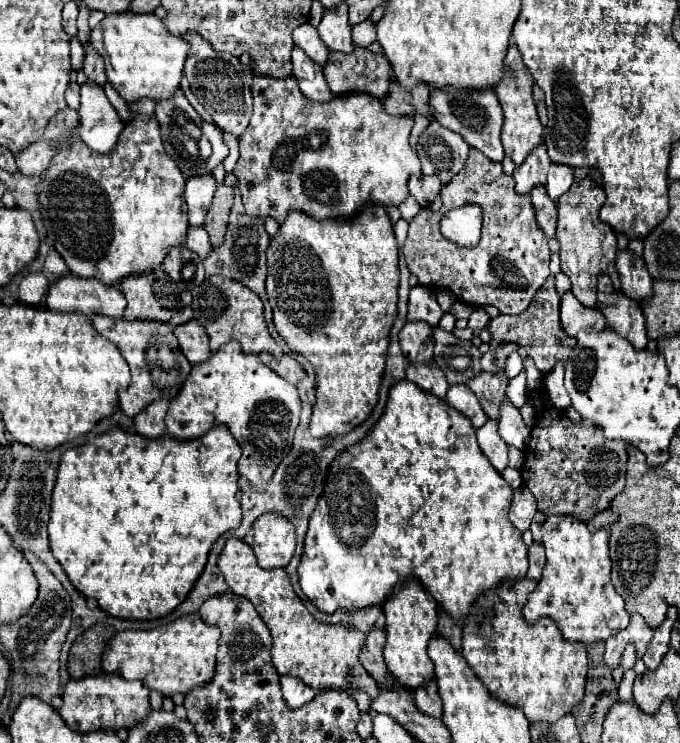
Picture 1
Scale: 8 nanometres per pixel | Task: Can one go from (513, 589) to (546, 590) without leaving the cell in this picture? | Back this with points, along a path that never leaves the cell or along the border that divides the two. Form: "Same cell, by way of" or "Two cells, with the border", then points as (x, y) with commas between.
Two cells, with the border (537, 583), (536, 589), (528, 596), (526, 605), (522, 608), (523, 617), (526, 619), (526, 622), (533, 625), (539, 619), (550, 618), (559, 628)

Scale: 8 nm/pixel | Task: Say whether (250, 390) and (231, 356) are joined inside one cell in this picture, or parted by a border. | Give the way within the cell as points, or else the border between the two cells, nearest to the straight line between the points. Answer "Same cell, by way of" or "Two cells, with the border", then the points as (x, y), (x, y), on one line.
Same cell, by way of (235, 373)

